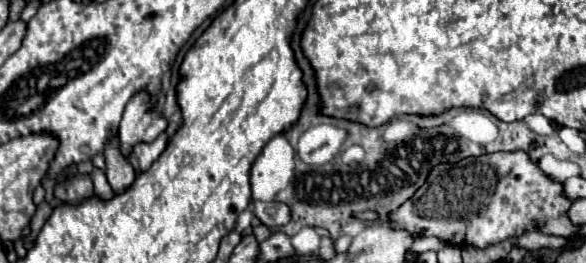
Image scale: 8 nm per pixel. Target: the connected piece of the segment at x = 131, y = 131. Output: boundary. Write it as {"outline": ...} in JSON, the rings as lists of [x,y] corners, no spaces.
{"outline":[[[145,92],[135,94],[125,106],[119,124],[119,150],[129,158],[135,142],[153,142],[161,132],[165,132],[167,120],[149,108],[149,96]]]}

